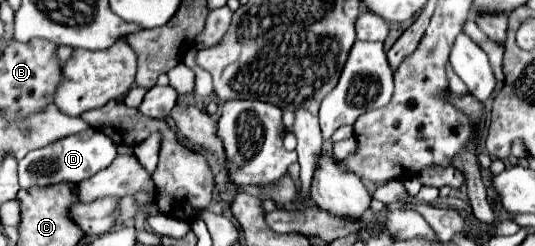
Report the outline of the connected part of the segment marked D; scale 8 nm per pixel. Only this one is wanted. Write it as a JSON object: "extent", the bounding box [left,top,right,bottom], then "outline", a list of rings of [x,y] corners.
{"extent":[18,130,118,188],"outline":[[[84,130],[80,134],[72,134],[68,138],[62,138],[60,142],[52,142],[44,148],[28,152],[20,164],[18,164],[18,176],[20,176],[20,186],[22,188],[32,188],[32,186],[52,186],[60,182],[68,184],[78,184],[86,180],[88,176],[94,176],[100,168],[106,168],[112,164],[112,160],[118,156],[116,144],[100,134],[100,130]]]}

